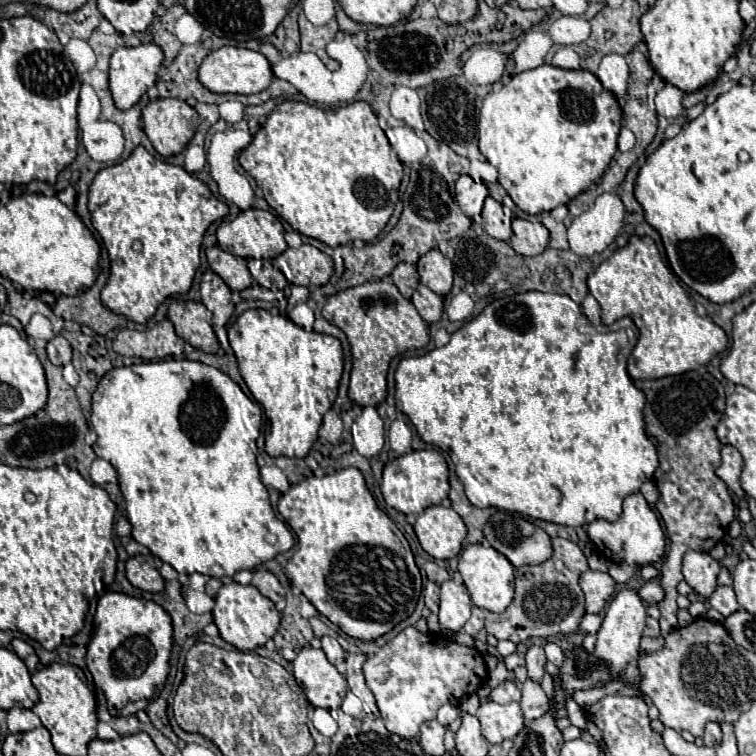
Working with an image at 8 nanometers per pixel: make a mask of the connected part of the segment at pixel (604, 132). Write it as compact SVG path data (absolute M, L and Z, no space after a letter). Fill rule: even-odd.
M541 65L513 75L505 87L483 99L477 130L478 146L487 161L499 171L499 183L515 205L525 213L535 215L569 203L603 175L617 151L621 119L623 111L617 97L607 91L593 73Z

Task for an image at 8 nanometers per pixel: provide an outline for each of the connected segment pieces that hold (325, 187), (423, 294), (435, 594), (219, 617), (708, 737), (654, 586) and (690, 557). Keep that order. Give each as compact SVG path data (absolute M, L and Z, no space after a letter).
M283 101L269 113L267 123L259 127L259 131L253 135L253 141L239 153L239 163L257 181L257 185L263 191L265 201L269 203L271 209L277 211L277 215L281 219L285 219L295 231L299 231L307 237L319 239L319 241L327 243L329 247L339 247L339 245L345 245L355 239L373 241L379 235L379 231L387 225L387 221L395 209L395 203L399 199L399 185L401 185L401 177L403 177L403 165L397 159L397 155L391 155L391 145L389 145L383 129L377 123L377 115L365 101L355 101L355 103L339 107L339 109L321 109L321 107L315 107L309 103L301 103L301 101Z
M419 285L411 297L411 303L417 307L419 315L427 321L427 323L435 323L441 319L443 313L443 297L433 293L429 287Z
M429 581L429 583L425 585L423 597L425 597L425 607L427 607L431 613L437 613L437 609L439 609L439 585L435 585L435 583Z
M229 583L223 585L215 597L215 607L213 607L213 621L221 633L221 637L241 649L241 651L253 651L261 645L265 645L277 631L279 627L279 611L275 609L275 603L263 597L253 585L239 585L239 583Z
M707 723L703 739L705 739L705 745L709 745L709 747L717 745L721 741L721 727L719 727L719 723Z
M645 581L639 589L637 589L639 597L643 601L647 601L649 605L657 605L663 599L663 589L659 585L659 581Z
M689 551L683 557L683 577L691 585L693 591L703 595L705 599L715 591L717 587L717 573L719 573L719 563L699 551Z

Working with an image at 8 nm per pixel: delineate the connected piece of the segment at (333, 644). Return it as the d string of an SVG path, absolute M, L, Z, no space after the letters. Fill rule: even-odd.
M321 637L321 641L323 641L323 651L325 651L327 659L333 665L341 665L345 661L345 651L339 645L339 641L335 637Z

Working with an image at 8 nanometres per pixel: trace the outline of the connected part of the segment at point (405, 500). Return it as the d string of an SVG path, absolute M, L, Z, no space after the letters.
M423 449L423 451L405 453L405 455L393 459L383 469L381 493L383 493L385 503L401 513L417 515L431 505L441 505L449 493L445 457L437 449Z

